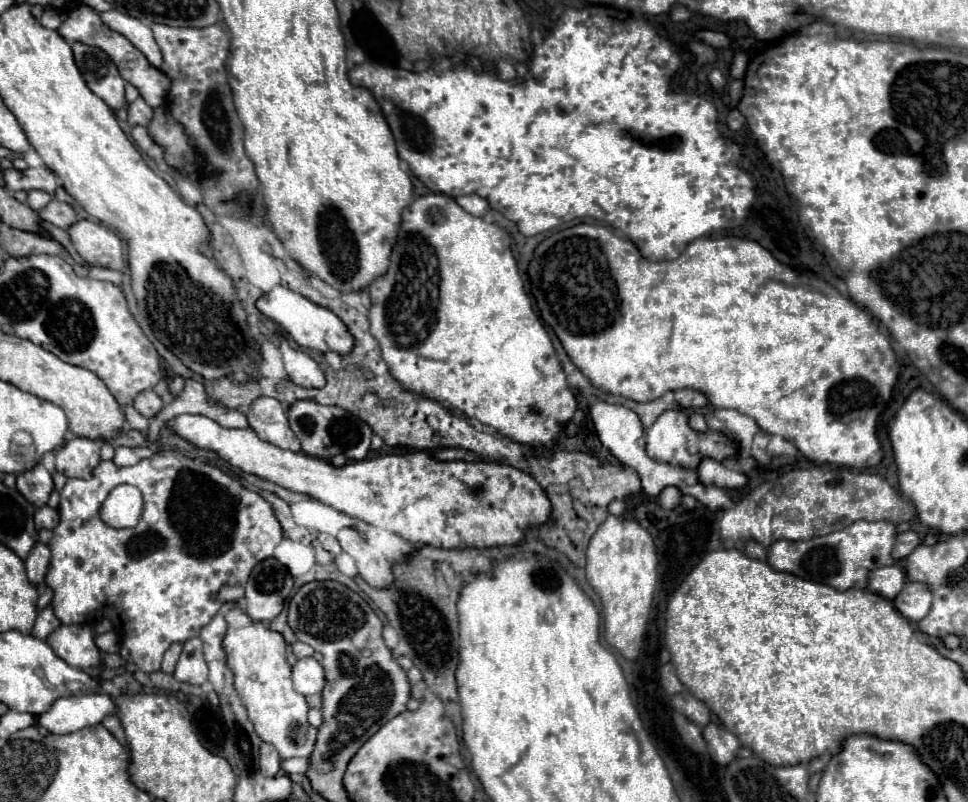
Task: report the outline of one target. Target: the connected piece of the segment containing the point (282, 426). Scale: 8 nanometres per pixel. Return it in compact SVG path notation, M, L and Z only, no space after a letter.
M259 397L257 401L253 401L247 419L251 429L257 431L257 435L267 443L289 451L299 451L299 439L293 435L287 413L277 399Z

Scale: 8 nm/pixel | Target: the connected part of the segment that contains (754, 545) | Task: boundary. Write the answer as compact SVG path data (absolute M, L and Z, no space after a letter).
M749 541L747 547L745 547L745 555L749 555L751 559L765 559L767 557L767 549L761 547L757 541Z

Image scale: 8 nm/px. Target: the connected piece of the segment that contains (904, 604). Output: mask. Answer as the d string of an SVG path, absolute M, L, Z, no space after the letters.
M905 583L905 591L893 599L893 605L909 621L921 621L931 607L931 591L923 583Z

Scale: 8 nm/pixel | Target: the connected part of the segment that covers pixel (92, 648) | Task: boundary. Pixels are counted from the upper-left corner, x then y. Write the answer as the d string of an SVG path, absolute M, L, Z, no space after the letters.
M61 625L47 637L49 647L71 667L89 669L103 665L101 651L93 641L93 631L87 625Z

